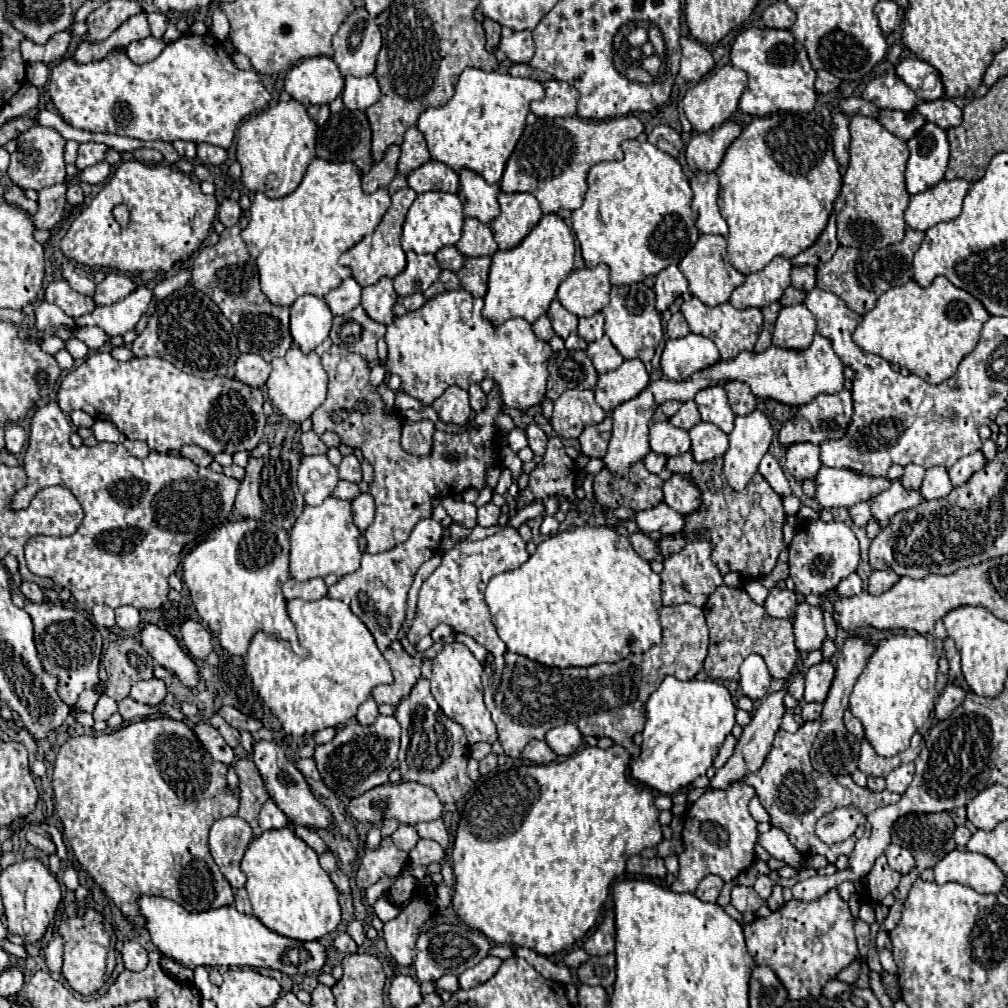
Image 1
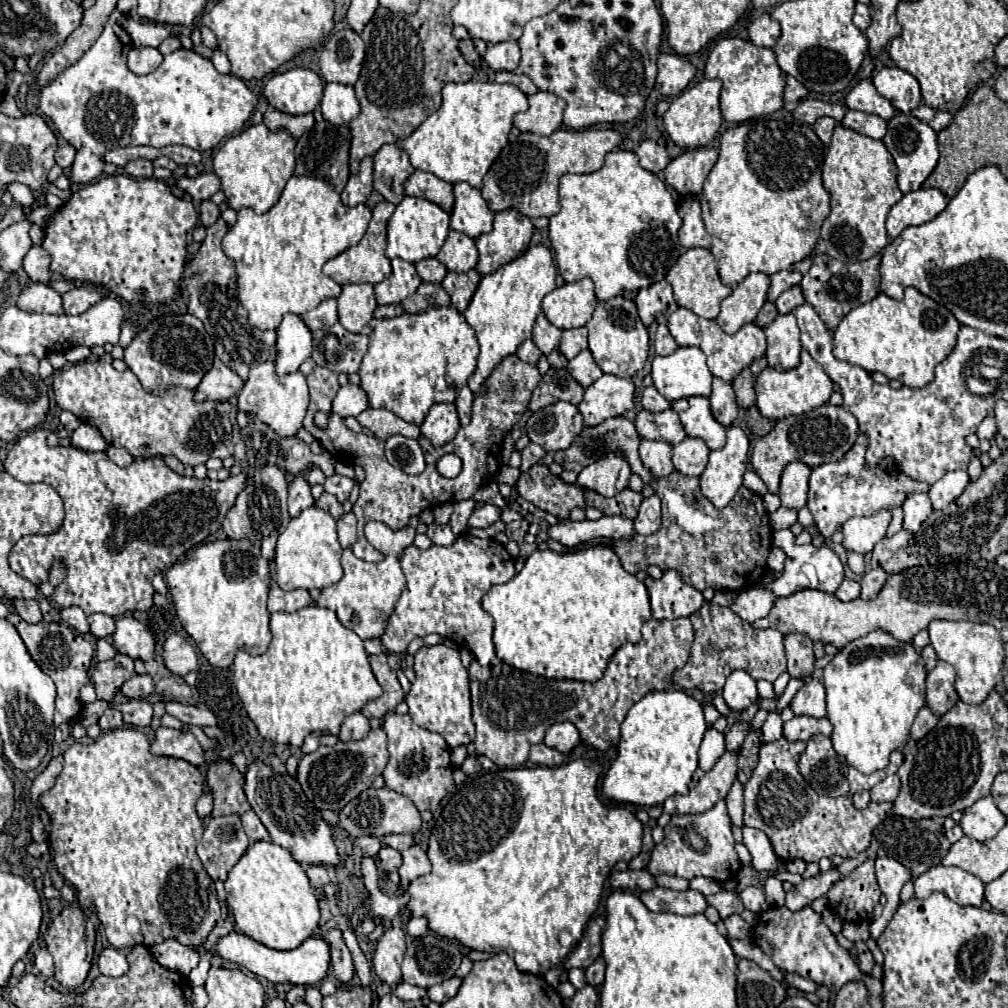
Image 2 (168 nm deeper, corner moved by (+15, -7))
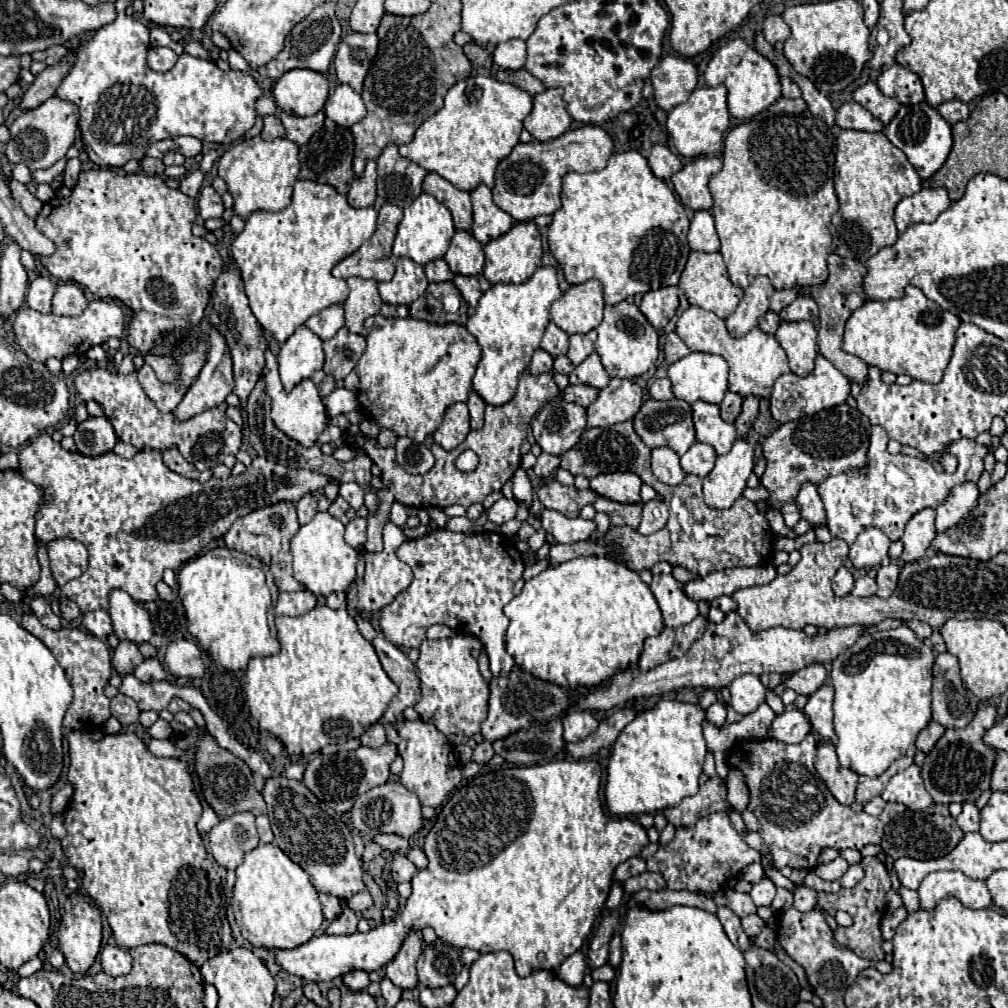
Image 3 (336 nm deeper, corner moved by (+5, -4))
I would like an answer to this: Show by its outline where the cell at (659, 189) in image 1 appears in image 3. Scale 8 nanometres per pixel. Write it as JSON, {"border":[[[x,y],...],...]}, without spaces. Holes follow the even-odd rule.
{"border":[[[615,153],[601,171],[567,173],[561,203],[547,239],[569,285],[597,279],[603,283],[605,303],[617,305],[637,293],[679,283],[689,255],[689,217],[665,181],[651,173],[641,153]]]}

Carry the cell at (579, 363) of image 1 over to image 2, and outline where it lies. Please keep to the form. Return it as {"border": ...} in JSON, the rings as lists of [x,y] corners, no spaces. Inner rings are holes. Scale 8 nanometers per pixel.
{"border":[[[549,368],[547,374],[541,378],[541,382],[547,386],[545,396],[539,400],[539,392],[533,392],[529,398],[529,410],[537,412],[547,404],[553,404],[557,400],[579,404],[583,398],[583,386],[569,374],[567,368]]]}

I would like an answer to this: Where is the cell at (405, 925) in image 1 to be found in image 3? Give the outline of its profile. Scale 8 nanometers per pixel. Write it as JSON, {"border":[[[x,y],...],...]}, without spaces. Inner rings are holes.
{"border":[[[411,931],[403,941],[403,947],[397,953],[397,957],[385,967],[385,973],[393,981],[393,985],[397,985],[403,991],[411,991],[417,987],[419,981],[417,981],[415,963],[421,953],[423,953],[423,937]]]}

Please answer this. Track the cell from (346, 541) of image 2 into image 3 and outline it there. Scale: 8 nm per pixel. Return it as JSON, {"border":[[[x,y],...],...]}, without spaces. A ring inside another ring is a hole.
{"border":[[[355,517],[353,521],[347,523],[347,531],[345,531],[345,541],[355,547],[361,549],[365,545],[367,539],[367,521],[361,517]]]}

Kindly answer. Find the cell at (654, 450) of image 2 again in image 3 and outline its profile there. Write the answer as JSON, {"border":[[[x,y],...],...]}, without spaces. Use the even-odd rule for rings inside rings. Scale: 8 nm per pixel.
{"border":[[[667,447],[653,449],[653,459],[651,459],[651,469],[653,475],[667,483],[667,485],[679,485],[685,479],[685,471],[679,465],[679,455]]]}

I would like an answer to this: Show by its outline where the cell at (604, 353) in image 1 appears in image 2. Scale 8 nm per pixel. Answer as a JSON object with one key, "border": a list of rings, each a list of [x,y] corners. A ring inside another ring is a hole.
{"border":[[[581,350],[573,360],[569,360],[567,370],[571,372],[571,376],[573,376],[583,388],[591,386],[597,378],[603,376],[601,368],[595,364],[593,354],[591,354],[589,350]]]}

